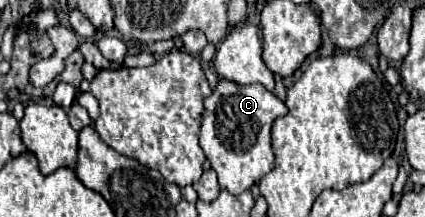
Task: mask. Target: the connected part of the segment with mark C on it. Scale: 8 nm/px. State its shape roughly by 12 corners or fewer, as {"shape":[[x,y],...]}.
{"shape":[[217,83],[199,145],[239,195],[273,169],[285,103],[259,83]]}

